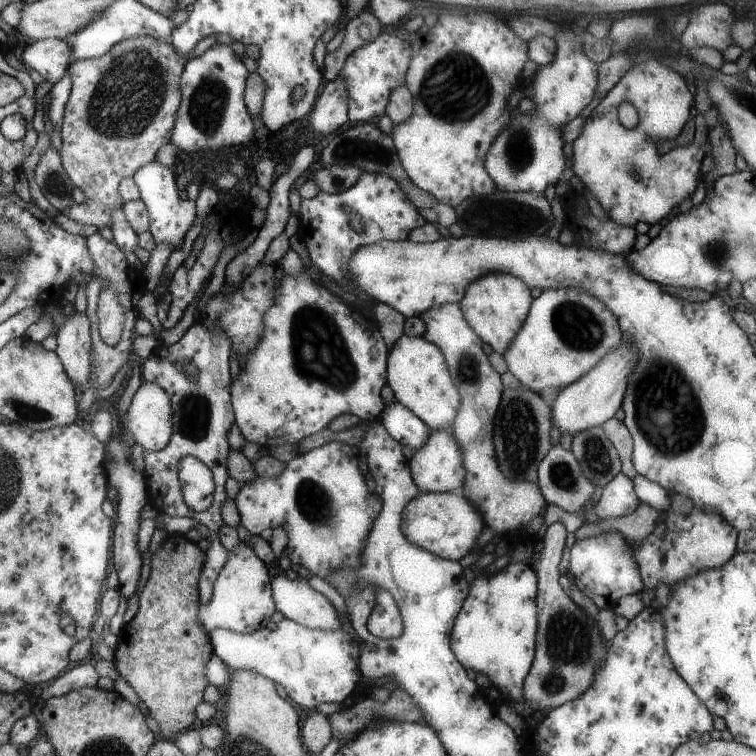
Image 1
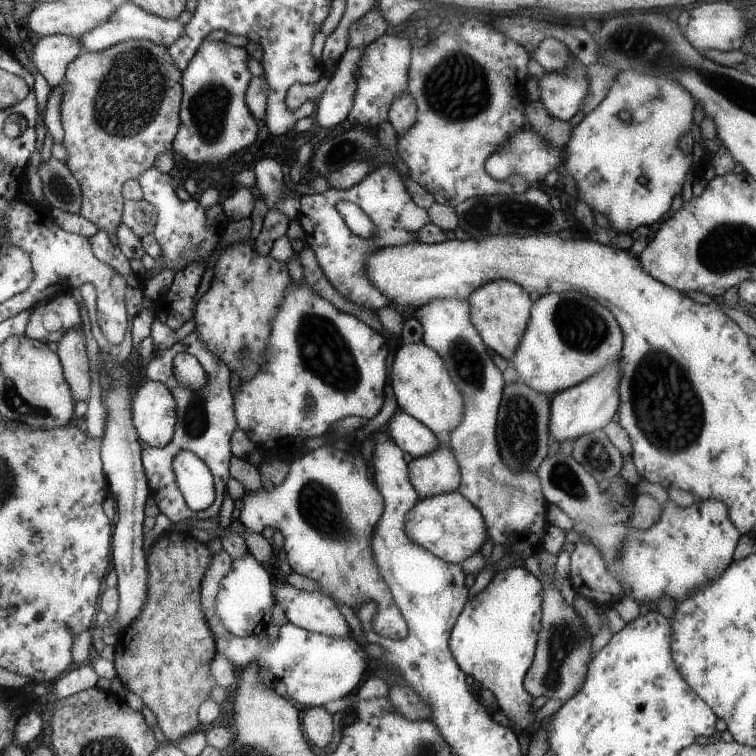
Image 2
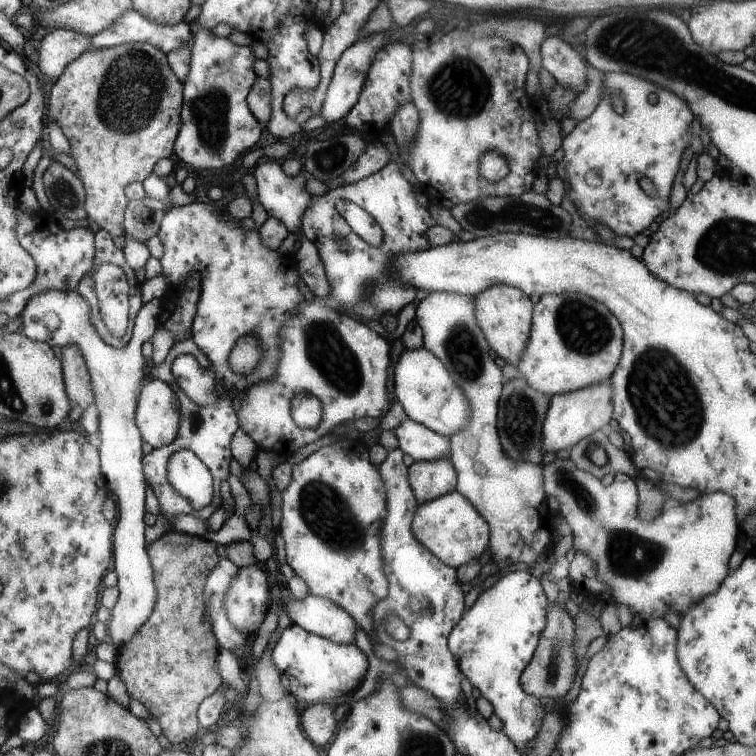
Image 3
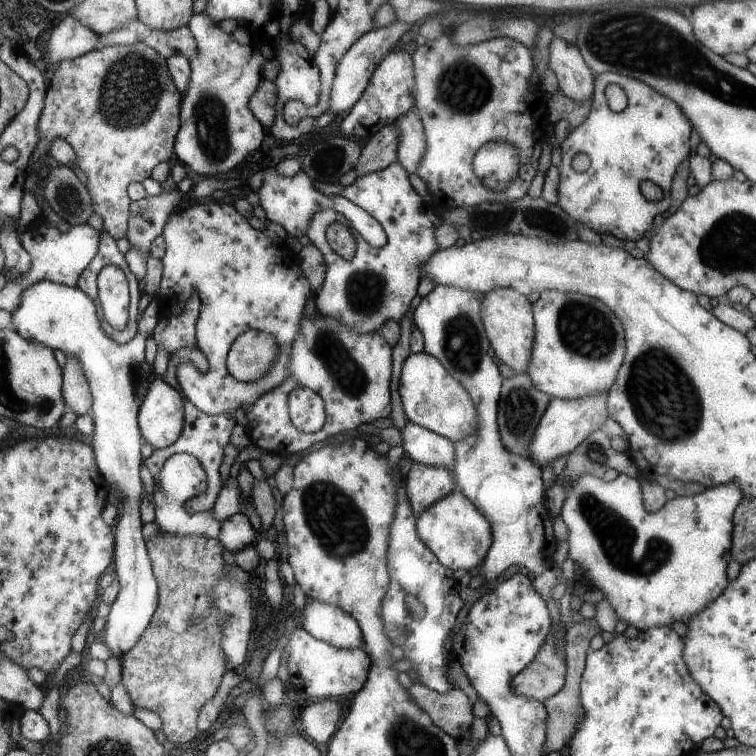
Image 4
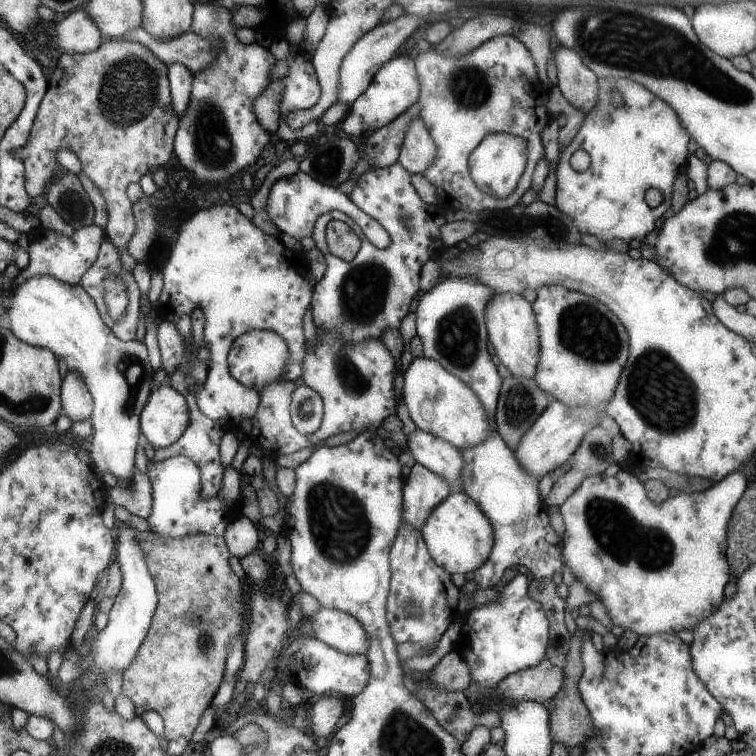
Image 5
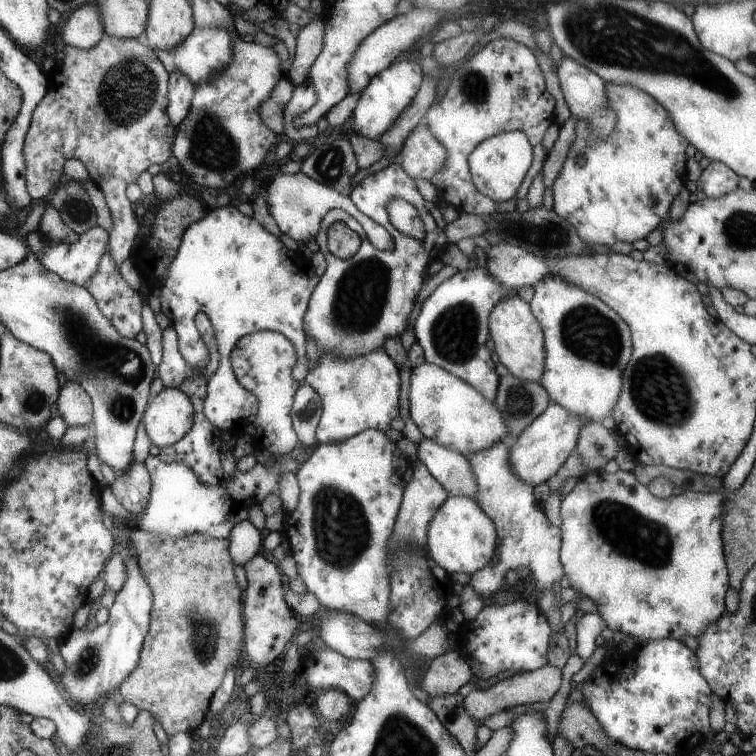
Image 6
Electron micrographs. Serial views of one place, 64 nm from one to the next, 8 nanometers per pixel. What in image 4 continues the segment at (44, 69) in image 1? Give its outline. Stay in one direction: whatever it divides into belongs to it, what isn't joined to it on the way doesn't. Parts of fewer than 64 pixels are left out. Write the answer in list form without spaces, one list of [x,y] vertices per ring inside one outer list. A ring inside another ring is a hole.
[[[65,16],[63,22],[53,30],[43,60],[47,64],[61,64],[63,60],[81,58],[97,48],[101,48],[101,36],[87,24],[79,22],[79,18]]]

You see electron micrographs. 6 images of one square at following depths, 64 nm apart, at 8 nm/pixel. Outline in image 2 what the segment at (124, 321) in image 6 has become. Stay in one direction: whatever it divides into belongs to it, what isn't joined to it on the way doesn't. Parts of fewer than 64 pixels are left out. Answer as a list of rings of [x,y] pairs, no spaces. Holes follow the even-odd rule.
[[[97,230],[97,234],[91,238],[91,242],[93,242],[93,250],[95,250],[95,254],[97,254],[97,256],[99,256],[105,264],[113,266],[115,270],[119,270],[119,272],[121,272],[121,274],[129,280],[127,304],[129,304],[129,320],[131,320],[131,328],[129,328],[129,332],[127,332],[125,340],[123,340],[119,346],[115,346],[115,344],[113,344],[113,342],[105,336],[105,332],[103,332],[103,328],[101,328],[101,320],[99,320],[99,296],[97,296],[97,286],[95,286],[95,284],[85,284],[85,288],[81,290],[81,294],[87,298],[87,310],[89,310],[89,320],[91,320],[91,332],[93,332],[93,338],[97,340],[97,344],[99,344],[101,352],[107,352],[107,356],[117,358],[117,364],[121,366],[121,364],[125,364],[125,362],[129,360],[129,356],[133,354],[133,348],[135,348],[135,330],[133,330],[133,324],[135,324],[135,322],[139,322],[139,314],[145,310],[145,308],[143,308],[143,302],[145,302],[145,294],[143,294],[143,290],[145,290],[145,280],[147,280],[147,278],[137,276],[137,274],[133,272],[133,266],[131,266],[129,258],[123,254],[121,246],[115,246],[115,244],[113,244],[111,234],[109,234],[107,230]]]

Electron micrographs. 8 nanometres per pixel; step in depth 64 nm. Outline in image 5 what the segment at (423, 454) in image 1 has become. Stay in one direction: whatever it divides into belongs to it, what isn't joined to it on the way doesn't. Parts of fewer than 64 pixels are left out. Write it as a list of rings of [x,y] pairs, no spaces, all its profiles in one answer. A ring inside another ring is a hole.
[[[413,464],[409,478],[403,484],[403,514],[401,520],[417,532],[423,528],[429,514],[447,498],[449,482],[423,464]]]

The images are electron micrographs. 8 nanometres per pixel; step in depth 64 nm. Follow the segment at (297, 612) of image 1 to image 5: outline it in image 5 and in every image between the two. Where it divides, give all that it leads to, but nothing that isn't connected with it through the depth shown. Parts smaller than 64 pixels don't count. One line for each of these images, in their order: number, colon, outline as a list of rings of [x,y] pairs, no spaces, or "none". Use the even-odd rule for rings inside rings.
2: [[[291,584],[277,586],[275,602],[287,614],[287,620],[329,638],[347,638],[349,626],[337,608],[337,602],[323,592],[299,592]]]
3: [[[307,596],[287,606],[293,624],[303,626],[311,634],[327,638],[335,644],[355,644],[357,622],[335,602],[321,596]]]
4: [[[313,600],[311,604],[305,604],[301,616],[303,628],[335,648],[359,650],[359,646],[365,642],[359,622],[355,622],[355,618],[341,608],[329,606],[321,600]]]
5: [[[321,608],[311,616],[311,628],[317,640],[323,640],[327,646],[347,654],[347,656],[365,656],[369,650],[369,636],[361,622],[347,612]]]

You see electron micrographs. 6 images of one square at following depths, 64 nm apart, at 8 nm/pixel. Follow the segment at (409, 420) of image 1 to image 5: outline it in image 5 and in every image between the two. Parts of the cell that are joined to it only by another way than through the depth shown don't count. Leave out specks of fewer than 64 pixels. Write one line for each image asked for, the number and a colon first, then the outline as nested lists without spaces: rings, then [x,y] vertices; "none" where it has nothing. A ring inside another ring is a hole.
2: [[[401,410],[391,416],[385,432],[393,440],[393,444],[413,456],[413,460],[423,458],[441,446],[441,440],[437,438],[437,434],[433,434],[433,430]]]
3: [[[405,420],[395,428],[399,448],[413,458],[413,462],[435,462],[451,456],[451,440],[427,426]]]
4: [[[405,424],[405,428],[399,432],[403,436],[403,448],[415,464],[445,468],[453,474],[457,456],[455,456],[455,446],[451,440],[431,430],[425,430],[423,426],[417,426],[417,424]]]
5: [[[419,428],[411,436],[407,436],[405,446],[409,446],[417,464],[427,466],[431,472],[445,478],[453,486],[463,486],[463,454],[459,452],[459,448]]]

